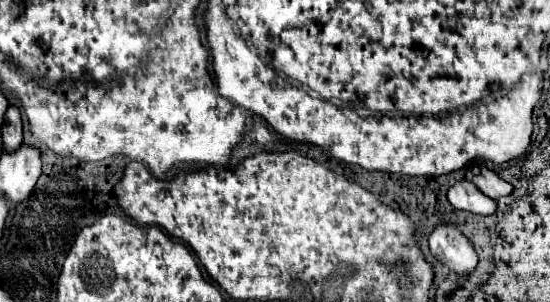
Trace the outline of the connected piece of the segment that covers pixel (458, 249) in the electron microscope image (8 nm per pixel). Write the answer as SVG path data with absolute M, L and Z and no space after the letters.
M439 223L429 235L431 253L455 273L469 273L477 267L477 253L473 243L463 237L455 225Z

